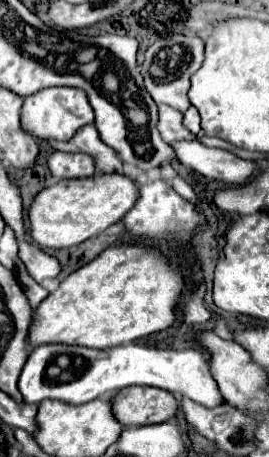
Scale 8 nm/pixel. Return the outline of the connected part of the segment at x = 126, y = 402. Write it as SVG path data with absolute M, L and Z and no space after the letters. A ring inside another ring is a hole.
M129 387L111 397L111 409L123 427L163 423L175 417L179 401L173 393L157 387Z

